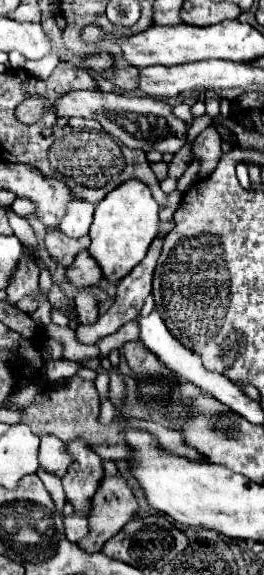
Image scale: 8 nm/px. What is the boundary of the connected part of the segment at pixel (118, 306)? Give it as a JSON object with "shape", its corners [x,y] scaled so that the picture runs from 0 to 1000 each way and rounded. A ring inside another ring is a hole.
{"shape":[[[598,403],[598,410],[576,417],[576,424],[568,424],[568,431],[561,431],[553,449],[545,449],[485,480],[470,480],[470,487],[455,487],[455,494],[447,494],[447,501],[439,501],[439,522],[432,522],[424,536],[417,536],[394,550],[379,550],[364,563],[341,563],[341,567],[311,567],[311,563],[303,563],[303,567],[295,567],[288,584],[295,584],[303,595],[318,595],[318,598],[364,598],[364,591],[379,591],[379,588],[394,588],[394,584],[409,584],[409,581],[432,581],[462,563],[523,553],[523,546],[530,546],[530,539],[538,539],[538,532],[545,532],[545,522],[553,522],[561,511],[576,508],[576,477],[583,477],[583,466],[591,466],[591,452],[598,452],[598,445],[606,445],[606,438],[614,438],[614,421],[621,421],[621,407]]]}

